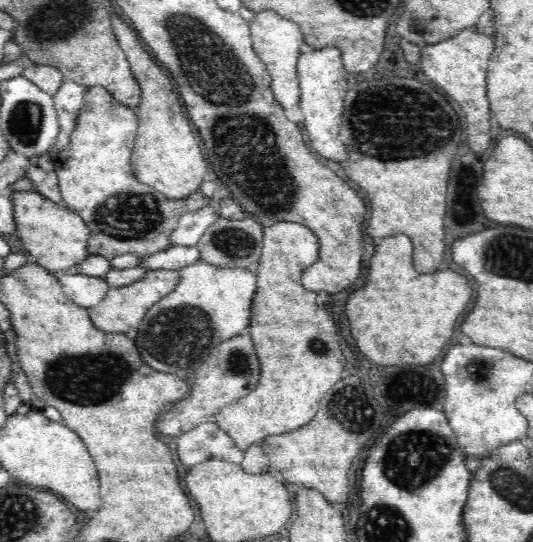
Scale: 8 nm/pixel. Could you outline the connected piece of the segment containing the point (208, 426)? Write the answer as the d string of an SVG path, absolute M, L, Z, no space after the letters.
M213 421L197 425L188 433L178 435L174 441L186 469L210 459L238 465L243 462L244 452Z

